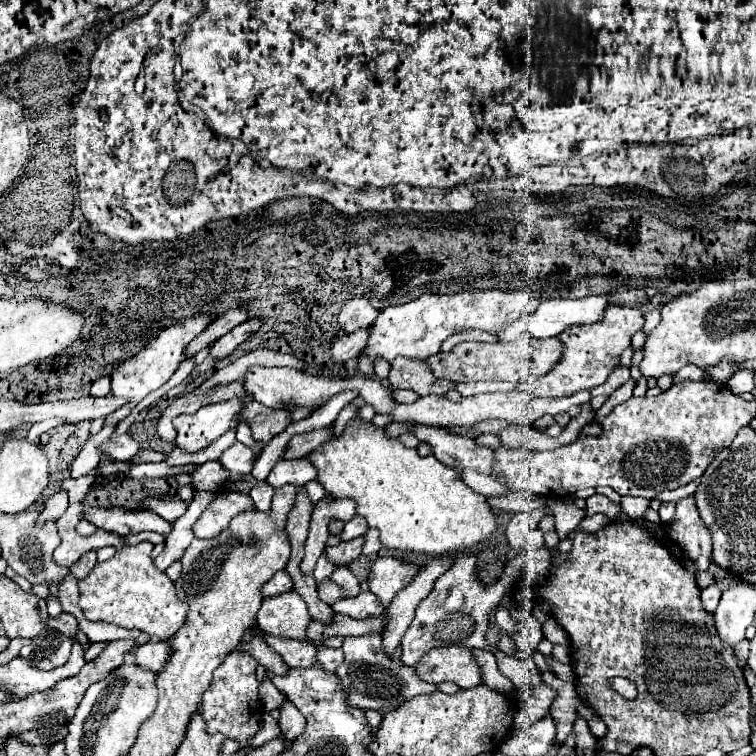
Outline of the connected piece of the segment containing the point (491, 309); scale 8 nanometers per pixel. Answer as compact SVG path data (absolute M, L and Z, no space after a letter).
M465 291L465 293L453 293L453 295L421 295L419 299L387 307L379 313L379 317L369 327L369 339L365 349L361 351L367 355L373 363L377 359L393 361L395 357L409 357L409 359L427 359L435 353L439 353L441 343L459 331L465 329L483 329L487 333L497 333L503 329L503 325L535 311L539 307L541 299L529 295L527 291Z

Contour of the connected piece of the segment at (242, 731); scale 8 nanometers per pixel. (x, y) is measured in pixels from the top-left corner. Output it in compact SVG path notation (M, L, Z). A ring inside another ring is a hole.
M233 649L225 661L213 671L213 681L209 689L203 693L201 699L201 717L205 719L207 733L223 733L225 737L233 739L235 743L241 745L241 749L249 747L249 741L255 737L259 729L259 719L261 719L261 705L259 705L259 679L255 675L257 661L239 649Z

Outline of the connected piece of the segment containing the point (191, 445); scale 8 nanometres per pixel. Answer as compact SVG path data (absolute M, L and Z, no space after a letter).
M227 401L223 405L205 405L193 415L177 415L173 419L177 429L175 445L187 453L205 449L231 429L231 421L239 409L243 409L241 401Z

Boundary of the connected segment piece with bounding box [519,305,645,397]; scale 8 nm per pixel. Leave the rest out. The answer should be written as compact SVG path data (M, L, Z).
M611 305L605 309L603 319L589 323L589 325L573 325L567 327L559 337L563 343L561 357L553 365L553 369L535 379L531 387L519 385L519 389L529 389L531 395L537 397L551 397L551 395L571 395L579 389L593 389L597 385L603 385L607 377L613 373L613 369L619 365L621 353L631 345L631 337L643 327L643 313L639 309L629 307L617 307Z

